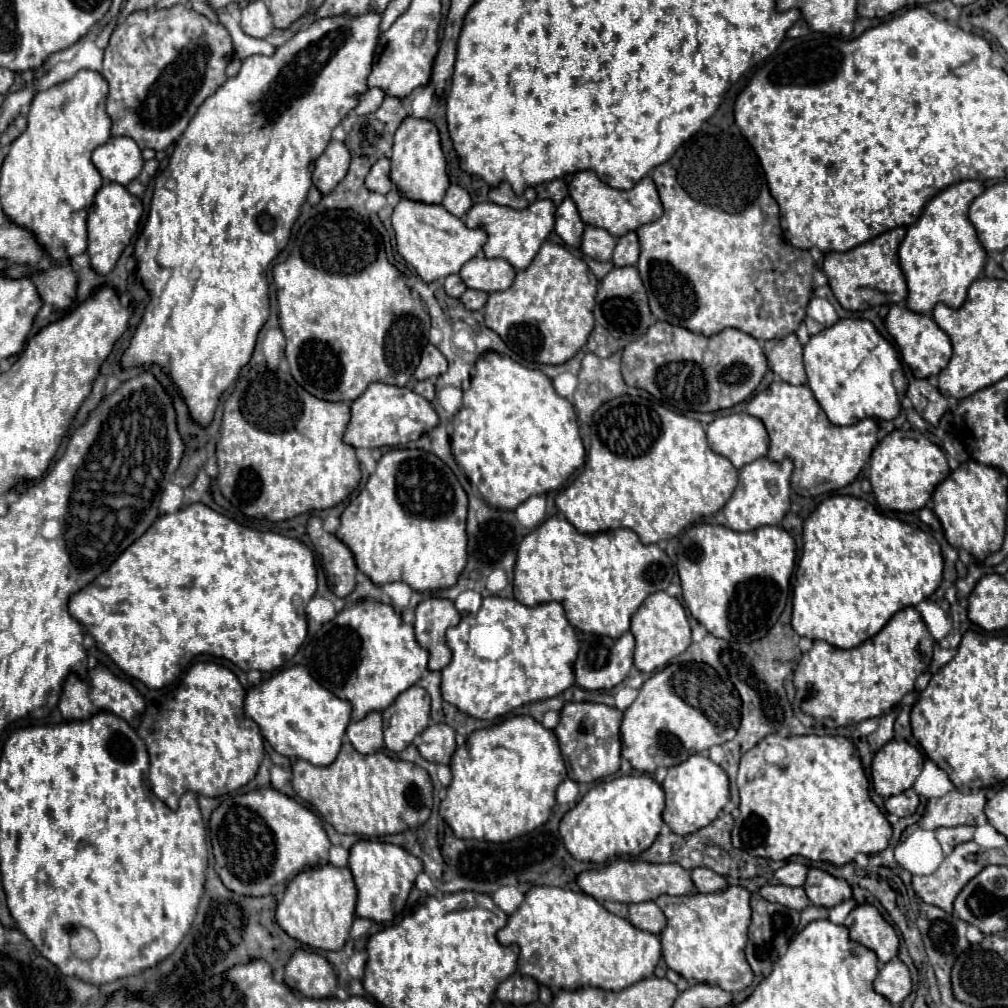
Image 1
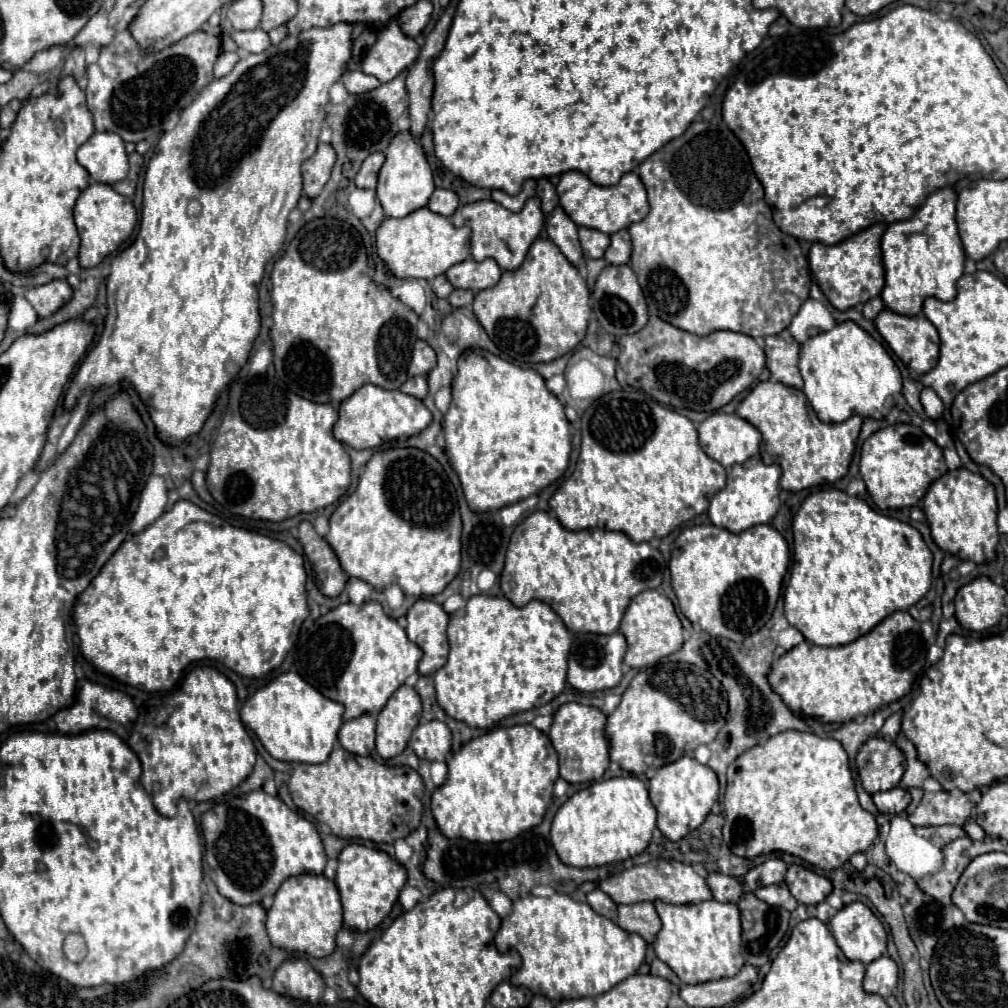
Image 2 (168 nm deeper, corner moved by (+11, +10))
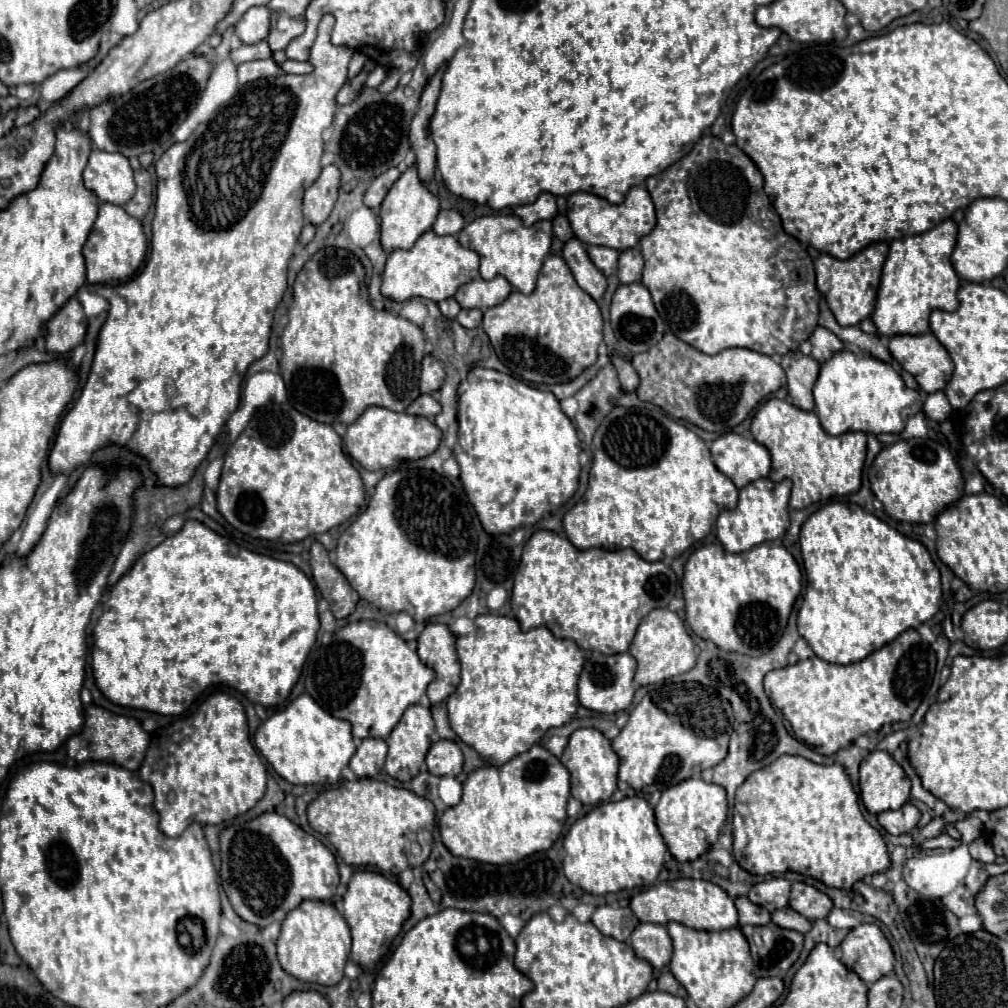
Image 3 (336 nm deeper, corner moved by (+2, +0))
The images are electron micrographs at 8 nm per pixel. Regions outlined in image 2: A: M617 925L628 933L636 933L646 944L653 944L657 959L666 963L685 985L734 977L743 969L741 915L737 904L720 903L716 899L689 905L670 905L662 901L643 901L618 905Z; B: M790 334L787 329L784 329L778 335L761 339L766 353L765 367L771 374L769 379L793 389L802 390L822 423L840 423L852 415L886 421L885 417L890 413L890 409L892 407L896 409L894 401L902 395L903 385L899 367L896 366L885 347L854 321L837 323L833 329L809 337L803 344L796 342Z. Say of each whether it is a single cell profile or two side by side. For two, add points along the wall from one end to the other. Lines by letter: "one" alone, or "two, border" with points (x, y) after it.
A: two, border (653, 904), (661, 923), (661, 927), (652, 941), (653, 943)
B: two, border (801, 344), (798, 354), (798, 370), (802, 379), (802, 389)

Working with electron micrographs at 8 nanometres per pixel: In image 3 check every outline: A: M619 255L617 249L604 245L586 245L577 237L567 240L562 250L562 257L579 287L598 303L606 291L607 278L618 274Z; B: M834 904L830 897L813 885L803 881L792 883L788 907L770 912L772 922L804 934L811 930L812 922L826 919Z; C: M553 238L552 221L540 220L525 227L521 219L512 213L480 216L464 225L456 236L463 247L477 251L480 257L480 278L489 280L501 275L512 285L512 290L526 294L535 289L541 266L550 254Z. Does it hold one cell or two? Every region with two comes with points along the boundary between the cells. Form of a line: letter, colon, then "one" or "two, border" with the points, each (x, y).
A: two, border (584, 244), (584, 249), (591, 262), (606, 278)
B: two, border (788, 906), (808, 918), (811, 922)
C: one

